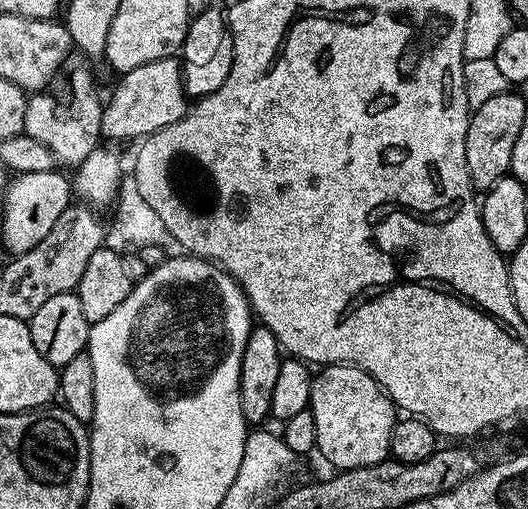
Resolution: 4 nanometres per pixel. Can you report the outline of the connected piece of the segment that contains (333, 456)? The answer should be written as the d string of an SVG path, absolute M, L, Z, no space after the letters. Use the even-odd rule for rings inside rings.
M354 364L320 367L311 382L309 411L317 426L318 455L323 455L332 464L332 469L373 466L388 459L397 409L383 387L365 369L356 368Z

